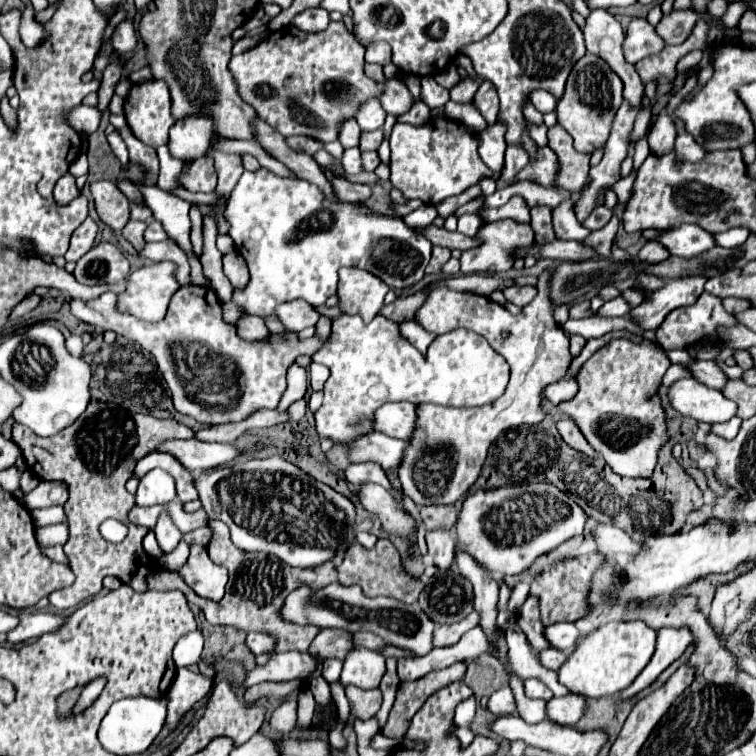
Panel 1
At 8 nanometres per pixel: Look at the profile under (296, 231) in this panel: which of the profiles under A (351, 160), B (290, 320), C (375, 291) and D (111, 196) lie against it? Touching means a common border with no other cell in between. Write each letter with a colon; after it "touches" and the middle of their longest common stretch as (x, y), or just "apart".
A: apart
B: touches (295, 299)
C: touches (363, 269)
D: apart

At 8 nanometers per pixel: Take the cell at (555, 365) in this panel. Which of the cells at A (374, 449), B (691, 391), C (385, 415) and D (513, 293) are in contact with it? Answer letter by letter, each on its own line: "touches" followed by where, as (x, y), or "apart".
A: touches (403, 454)
B: apart
C: touches (416, 422)
D: touches (533, 298)

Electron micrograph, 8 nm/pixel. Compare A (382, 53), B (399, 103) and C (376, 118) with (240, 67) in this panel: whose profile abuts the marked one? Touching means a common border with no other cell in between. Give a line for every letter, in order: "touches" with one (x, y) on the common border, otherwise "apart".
A: touches (364, 54)
B: touches (382, 89)
C: touches (364, 102)

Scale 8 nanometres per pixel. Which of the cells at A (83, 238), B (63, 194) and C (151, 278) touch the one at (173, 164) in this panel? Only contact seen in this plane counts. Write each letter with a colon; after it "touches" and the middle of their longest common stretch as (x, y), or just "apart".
A: apart
B: apart
C: apart

